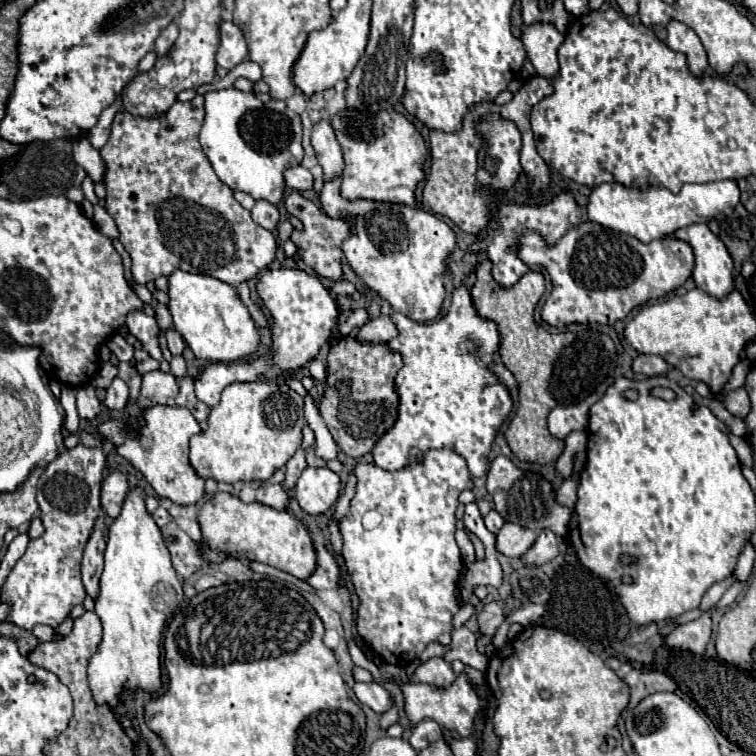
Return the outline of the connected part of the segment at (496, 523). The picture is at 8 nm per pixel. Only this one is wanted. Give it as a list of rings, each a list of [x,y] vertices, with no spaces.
[[[491,509],[485,517],[485,527],[491,531],[491,533],[499,533],[499,529],[505,525],[505,519],[499,517],[499,513],[495,509]]]

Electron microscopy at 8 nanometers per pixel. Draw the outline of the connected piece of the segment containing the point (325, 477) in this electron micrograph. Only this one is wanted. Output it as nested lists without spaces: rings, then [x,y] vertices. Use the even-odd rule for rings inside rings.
[[[305,467],[297,479],[295,497],[303,511],[319,515],[329,511],[341,491],[341,479],[329,467]]]

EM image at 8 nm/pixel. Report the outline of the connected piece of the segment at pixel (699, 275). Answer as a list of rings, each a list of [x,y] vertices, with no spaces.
[[[705,223],[679,229],[675,237],[693,247],[693,279],[697,287],[715,299],[727,297],[727,293],[733,291],[733,261],[721,239],[715,237]]]

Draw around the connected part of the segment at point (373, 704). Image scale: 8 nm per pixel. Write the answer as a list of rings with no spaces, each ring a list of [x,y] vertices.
[[[355,683],[353,691],[355,691],[357,699],[363,705],[371,707],[379,715],[383,715],[385,711],[389,711],[391,705],[393,705],[391,693],[383,685],[379,685],[379,683]]]

